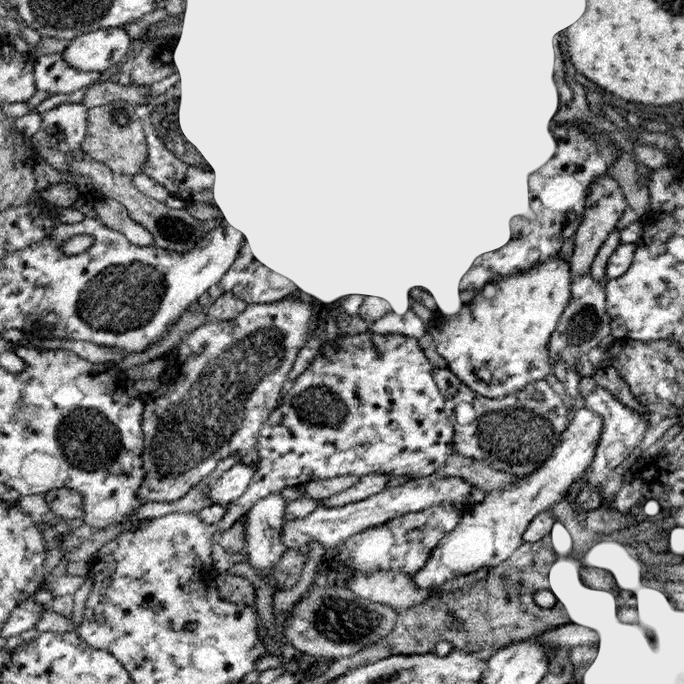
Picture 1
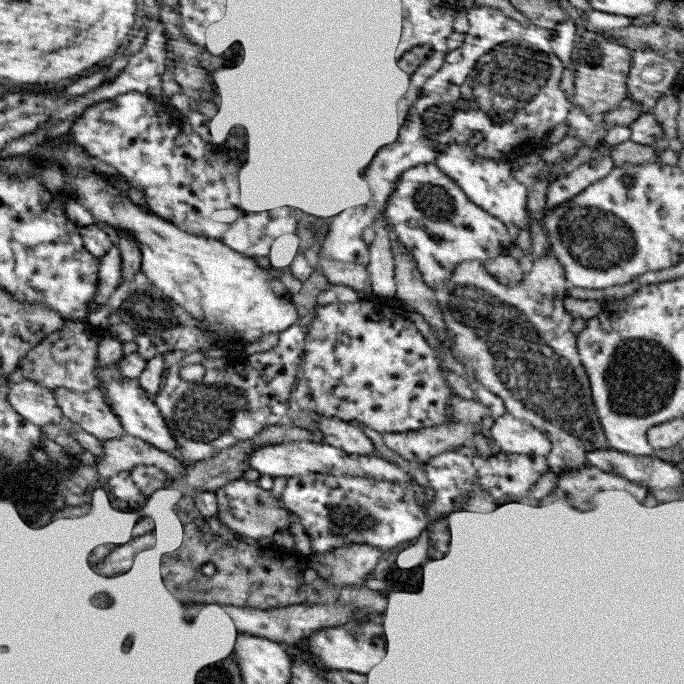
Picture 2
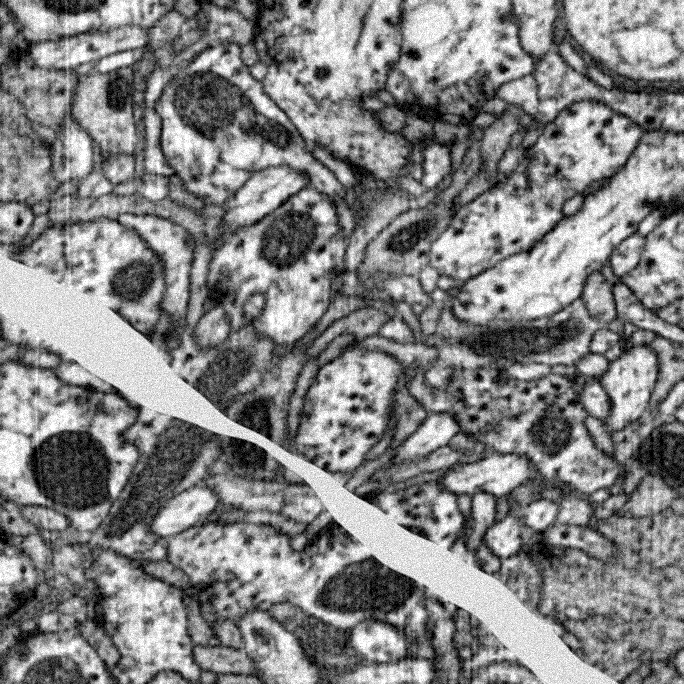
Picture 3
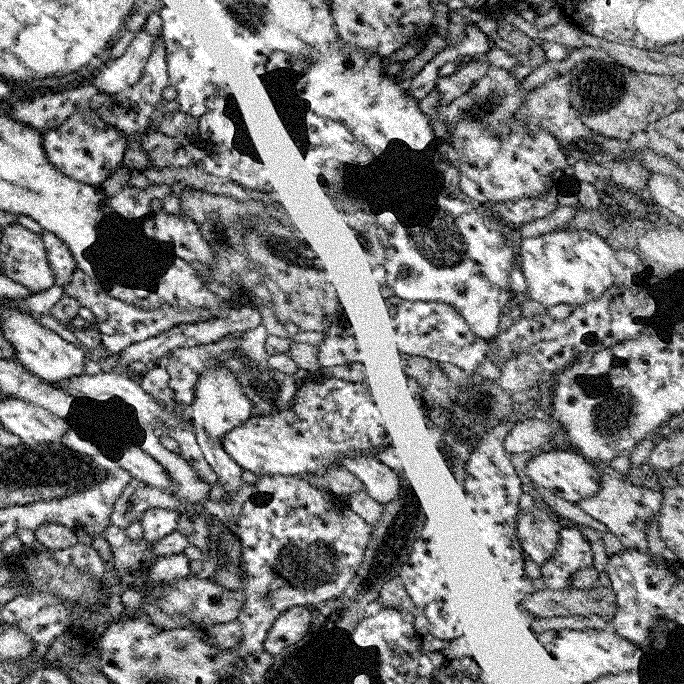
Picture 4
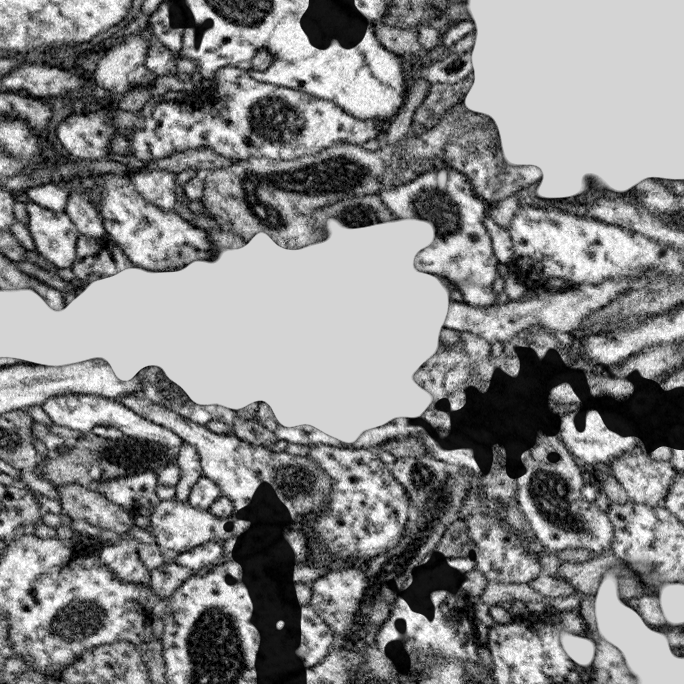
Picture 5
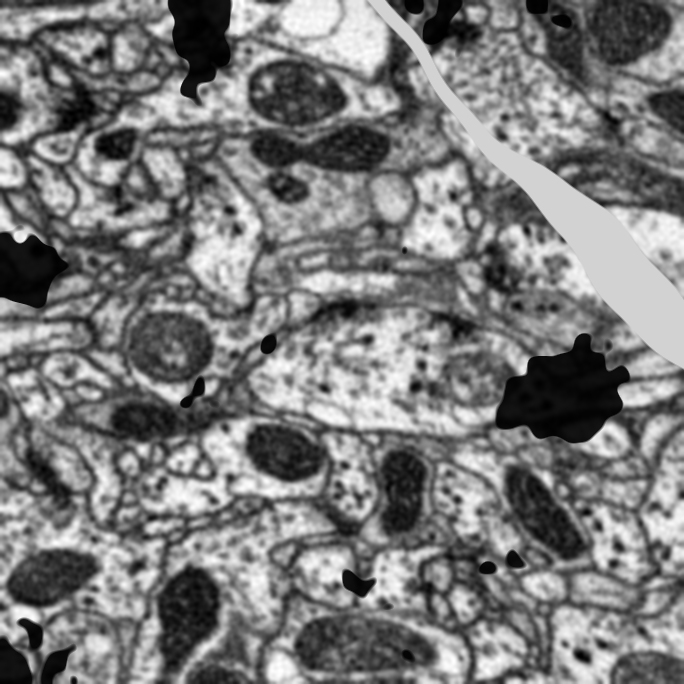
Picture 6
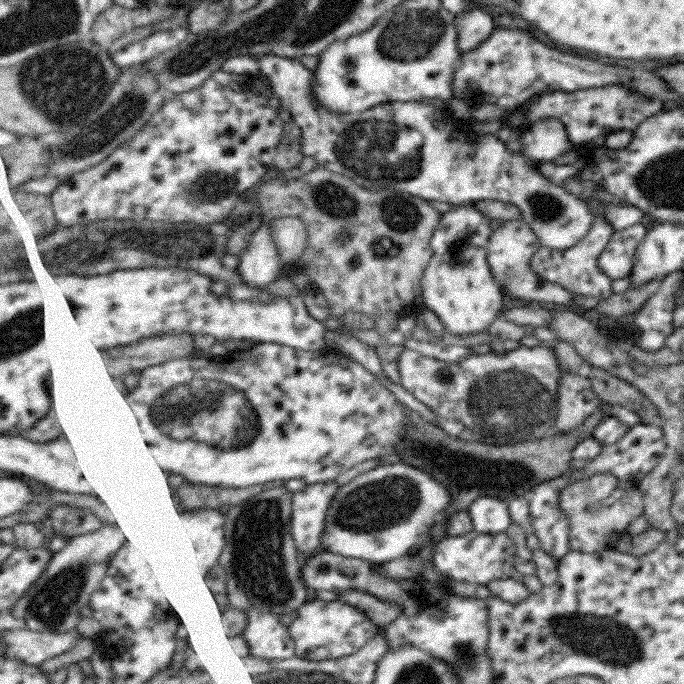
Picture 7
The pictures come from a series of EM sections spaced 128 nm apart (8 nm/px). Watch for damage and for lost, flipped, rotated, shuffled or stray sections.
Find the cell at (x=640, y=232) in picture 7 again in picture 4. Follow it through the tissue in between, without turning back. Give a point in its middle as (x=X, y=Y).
(x=21, y=259)

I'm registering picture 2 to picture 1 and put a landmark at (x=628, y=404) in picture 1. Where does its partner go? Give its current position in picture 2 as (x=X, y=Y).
(x=102, y=385)

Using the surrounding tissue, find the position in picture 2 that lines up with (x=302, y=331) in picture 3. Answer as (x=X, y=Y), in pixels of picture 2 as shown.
(x=423, y=293)

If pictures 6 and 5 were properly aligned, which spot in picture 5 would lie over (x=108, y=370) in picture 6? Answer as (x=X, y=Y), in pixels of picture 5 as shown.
(x=120, y=409)

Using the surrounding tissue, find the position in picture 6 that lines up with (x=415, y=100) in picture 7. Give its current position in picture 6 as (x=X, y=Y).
(x=256, y=37)

